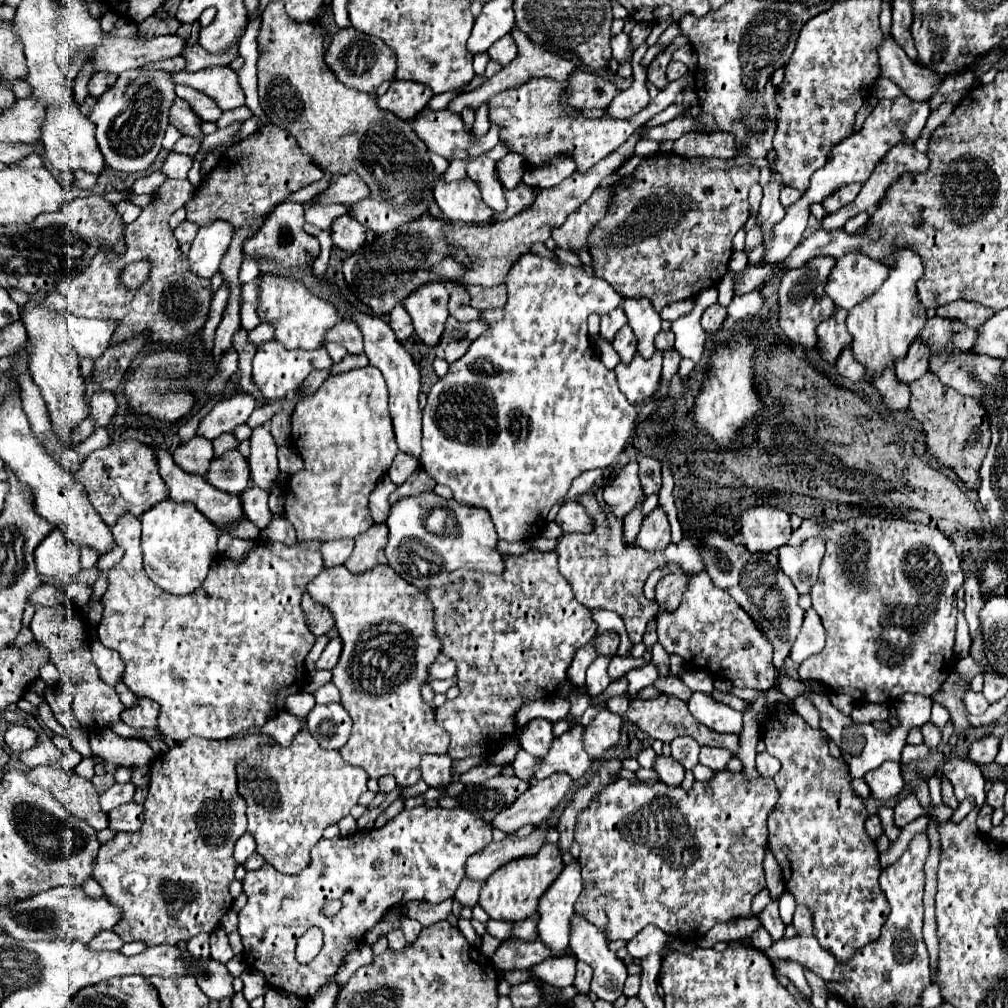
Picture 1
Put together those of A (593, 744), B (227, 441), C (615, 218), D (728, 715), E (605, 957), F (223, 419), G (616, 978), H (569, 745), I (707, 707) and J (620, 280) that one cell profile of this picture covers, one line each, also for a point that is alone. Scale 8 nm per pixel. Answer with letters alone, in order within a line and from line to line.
A
B
C J
D I
E G
F
H

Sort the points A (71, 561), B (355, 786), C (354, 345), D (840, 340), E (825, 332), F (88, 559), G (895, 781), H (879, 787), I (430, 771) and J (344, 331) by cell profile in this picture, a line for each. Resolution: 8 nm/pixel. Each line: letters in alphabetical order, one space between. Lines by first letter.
A
B
C J
D E
F
G H
I

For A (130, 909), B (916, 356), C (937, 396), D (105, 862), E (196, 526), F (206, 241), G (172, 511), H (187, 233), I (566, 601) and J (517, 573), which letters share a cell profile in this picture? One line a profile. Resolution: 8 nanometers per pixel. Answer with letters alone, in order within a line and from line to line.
A D
B
C
E G
F
H
I J

